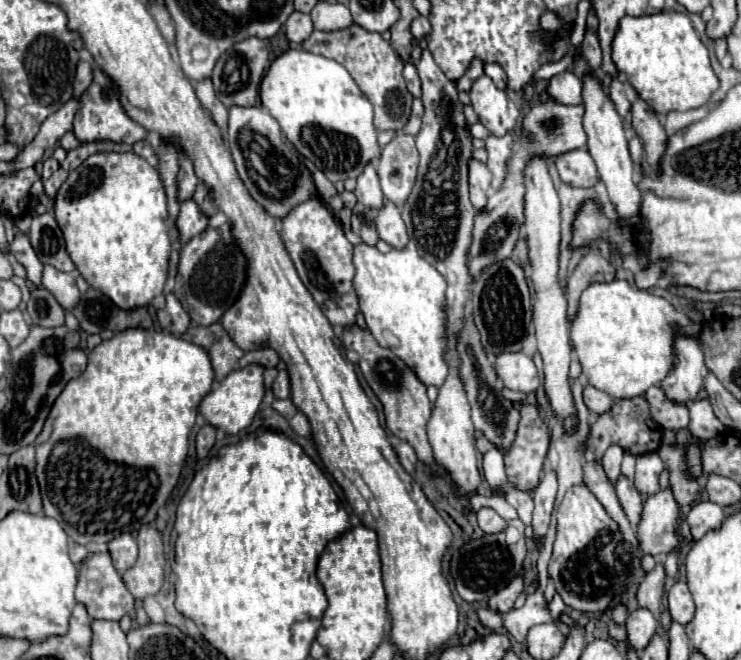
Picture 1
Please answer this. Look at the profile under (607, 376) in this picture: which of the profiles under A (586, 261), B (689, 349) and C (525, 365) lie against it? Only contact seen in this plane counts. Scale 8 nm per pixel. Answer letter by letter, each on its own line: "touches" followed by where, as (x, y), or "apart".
A: touches (584, 290)
B: touches (674, 359)
C: apart

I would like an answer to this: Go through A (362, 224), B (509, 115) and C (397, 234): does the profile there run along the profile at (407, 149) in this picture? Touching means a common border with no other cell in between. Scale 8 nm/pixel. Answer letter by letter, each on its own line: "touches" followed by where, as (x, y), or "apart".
A: apart
B: apart
C: touches (392, 202)

